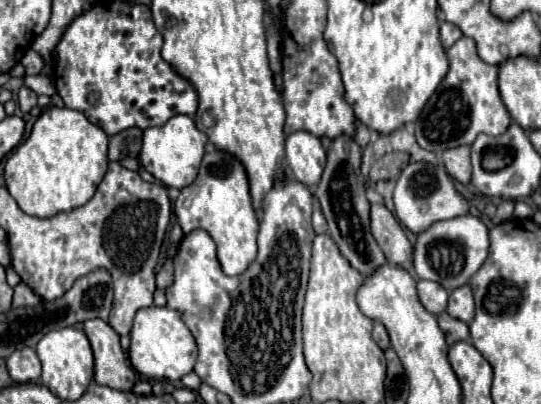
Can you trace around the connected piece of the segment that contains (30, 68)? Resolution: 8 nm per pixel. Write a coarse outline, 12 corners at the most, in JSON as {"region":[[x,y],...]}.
{"region":[[33,49],[21,59],[25,75],[39,75],[43,59]]}

